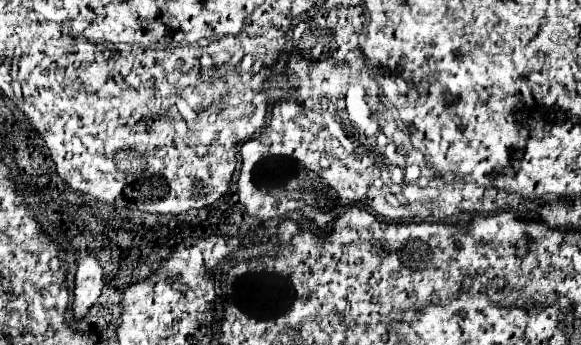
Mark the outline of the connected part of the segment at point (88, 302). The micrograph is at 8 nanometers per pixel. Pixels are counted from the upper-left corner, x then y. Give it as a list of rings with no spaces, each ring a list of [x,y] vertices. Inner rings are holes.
[[[86,252],[84,258],[78,262],[78,272],[74,278],[72,310],[76,318],[84,318],[88,314],[90,306],[98,300],[102,286],[104,286],[104,268],[92,252]]]

